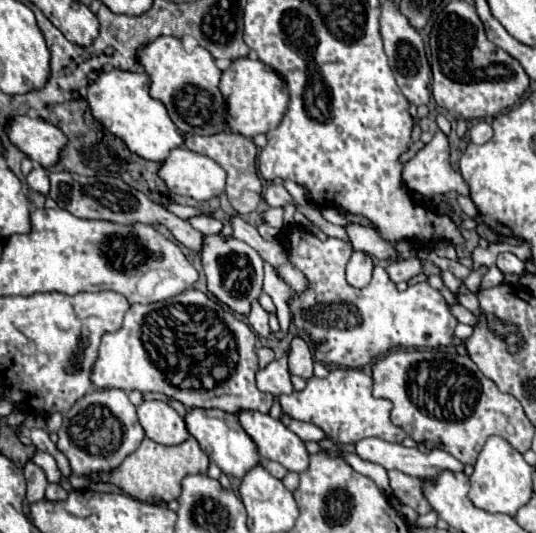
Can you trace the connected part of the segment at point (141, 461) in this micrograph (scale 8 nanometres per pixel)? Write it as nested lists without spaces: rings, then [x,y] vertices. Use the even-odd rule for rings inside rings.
[[[192,436],[178,446],[162,446],[150,438],[144,438],[142,444],[138,446],[138,450],[134,450],[130,456],[126,456],[124,462],[116,470],[112,470],[108,476],[106,476],[106,472],[88,474],[88,476],[70,476],[70,484],[74,486],[74,490],[84,490],[88,486],[88,480],[110,482],[110,484],[122,488],[126,494],[130,494],[136,500],[160,504],[160,502],[170,502],[170,500],[178,498],[180,482],[182,482],[184,474],[206,472],[208,464],[210,464],[208,456],[202,452],[196,438],[192,438]]]

